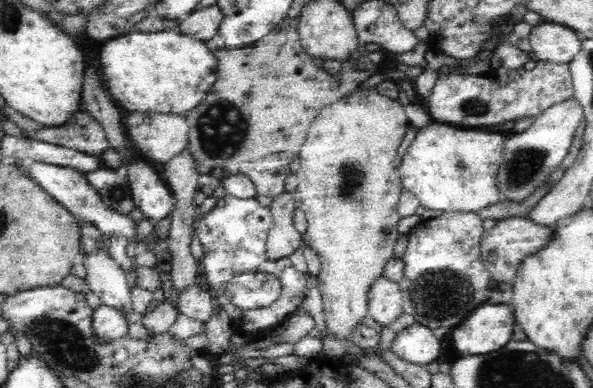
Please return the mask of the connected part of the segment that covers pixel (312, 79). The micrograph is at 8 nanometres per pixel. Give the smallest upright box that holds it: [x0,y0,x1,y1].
[184,16,372,200]

